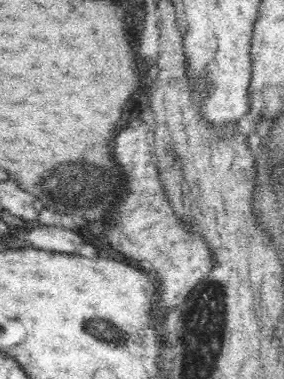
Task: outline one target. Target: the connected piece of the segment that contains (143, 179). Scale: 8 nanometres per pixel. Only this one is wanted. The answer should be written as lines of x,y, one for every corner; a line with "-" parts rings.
143,122
136,123
134,129
122,131
112,145
112,153
126,176
125,193
113,209
110,229
104,231
104,237
113,253
126,257
128,261
136,261
142,267
147,262
158,275
157,304
153,315
161,324
165,316
187,298
189,291
214,270
214,261
209,245
197,231
191,230
191,224
198,223
178,219
170,208
158,178
158,168
151,160
149,127

